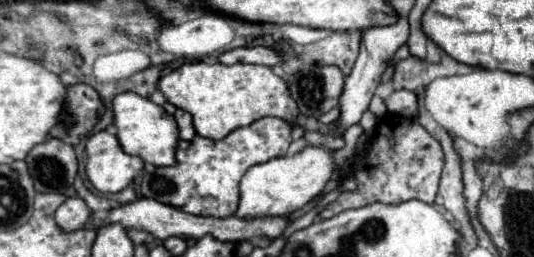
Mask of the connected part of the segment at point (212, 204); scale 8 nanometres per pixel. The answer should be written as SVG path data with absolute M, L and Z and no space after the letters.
M263 117L247 127L235 129L221 141L195 137L189 149L177 151L177 163L171 167L157 167L155 173L145 175L141 181L141 193L161 203L183 209L193 215L229 217L237 211L239 181L243 173L259 163L267 163L275 157L285 157L291 143L291 127L277 117Z

